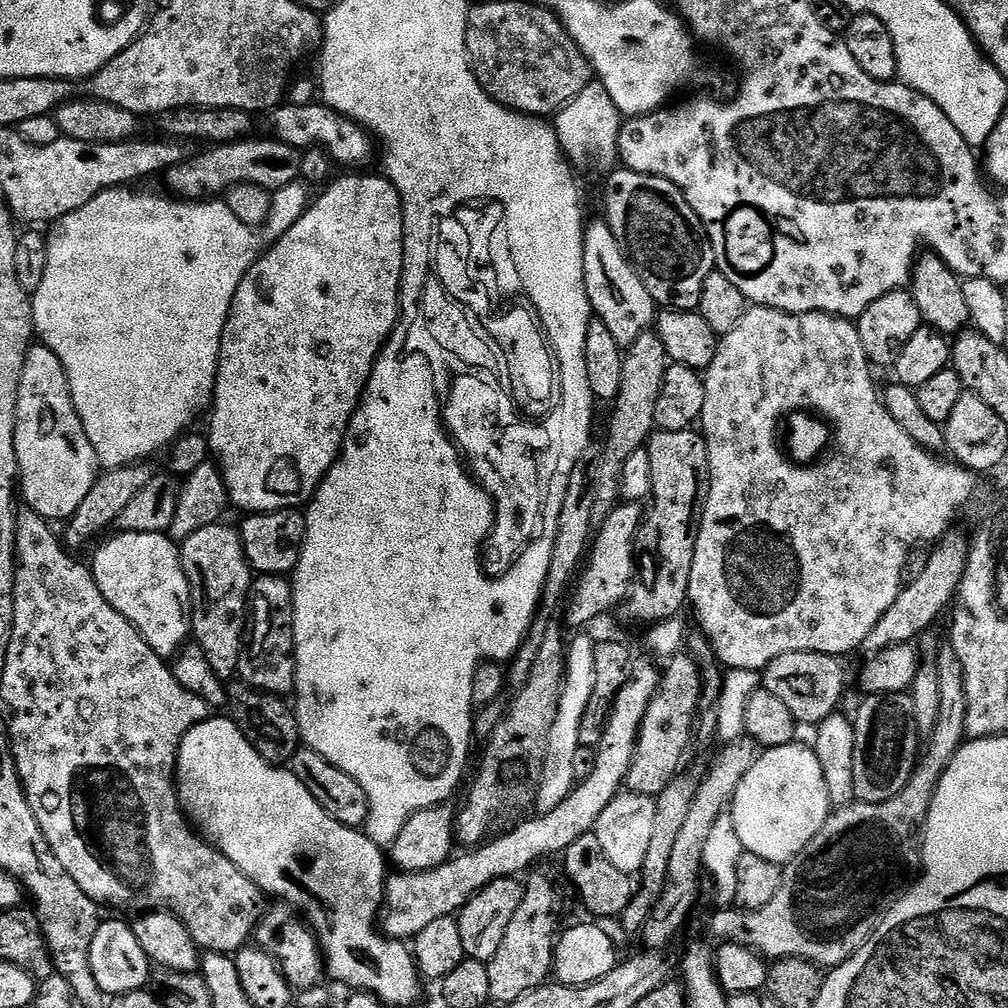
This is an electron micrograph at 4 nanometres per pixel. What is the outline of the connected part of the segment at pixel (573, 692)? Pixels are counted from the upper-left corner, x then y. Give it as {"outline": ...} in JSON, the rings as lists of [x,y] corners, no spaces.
{"outline":[[[576,634],[568,644],[568,669],[564,675],[564,689],[558,702],[558,718],[554,718],[554,726],[550,726],[550,738],[546,746],[544,769],[540,775],[540,785],[536,787],[537,813],[543,814],[562,806],[568,795],[572,793],[578,781],[574,774],[574,754],[581,748],[579,728],[583,715],[591,709],[591,698],[595,694],[594,654],[596,644],[588,634]]]}

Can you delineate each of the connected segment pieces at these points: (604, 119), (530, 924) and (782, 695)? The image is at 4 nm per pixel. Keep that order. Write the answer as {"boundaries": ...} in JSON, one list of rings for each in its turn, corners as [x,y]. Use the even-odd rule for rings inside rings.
{"boundaries":[[[[599,82],[590,83],[584,87],[554,116],[554,127],[560,148],[567,156],[569,164],[577,169],[596,168],[601,164],[604,170],[608,170],[617,163],[616,143],[620,137],[621,123],[622,114],[614,106],[614,98],[610,98],[610,94]]],[[[529,875],[524,884],[524,897],[518,902],[518,911],[510,921],[498,954],[487,961],[490,994],[493,1005],[503,1006],[540,988],[553,975],[553,952],[556,950],[556,884],[548,876]]],[[[796,652],[774,658],[762,671],[763,691],[774,694],[794,714],[797,725],[820,725],[826,718],[837,715],[844,696],[843,659],[824,653]]]]}

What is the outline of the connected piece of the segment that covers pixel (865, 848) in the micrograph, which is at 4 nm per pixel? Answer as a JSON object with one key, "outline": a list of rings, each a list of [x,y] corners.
{"outline":[[[945,646],[940,657],[934,660],[938,674],[938,686],[942,686],[941,705],[938,710],[938,722],[931,736],[927,737],[926,747],[912,772],[912,781],[894,798],[881,804],[853,802],[837,807],[828,820],[818,830],[812,842],[804,851],[791,861],[790,883],[785,884],[762,906],[762,910],[745,912],[731,906],[725,912],[716,912],[712,916],[712,932],[717,941],[729,944],[741,944],[760,953],[769,961],[785,960],[793,956],[820,965],[821,969],[831,970],[852,959],[858,952],[865,951],[868,939],[877,935],[879,926],[901,896],[912,887],[919,877],[924,862],[924,823],[928,821],[928,811],[936,793],[942,774],[966,743],[966,674],[958,654],[951,646]]]}

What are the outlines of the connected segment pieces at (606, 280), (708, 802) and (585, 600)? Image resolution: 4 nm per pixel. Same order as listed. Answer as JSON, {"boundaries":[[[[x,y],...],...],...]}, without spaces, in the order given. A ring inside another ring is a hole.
{"boundaries":[[[[603,219],[593,224],[591,221],[584,230],[584,281],[595,319],[600,320],[610,334],[614,334],[614,342],[621,346],[630,345],[653,327],[658,306],[654,298],[650,298],[650,290],[646,290],[632,261],[625,256],[614,230],[610,230]]],[[[743,738],[732,743],[725,743],[716,756],[712,769],[705,774],[696,785],[694,802],[690,802],[690,814],[686,814],[686,823],[678,833],[674,842],[674,850],[670,850],[670,870],[666,878],[666,890],[662,890],[662,898],[658,898],[658,906],[646,918],[642,939],[643,947],[648,950],[664,950],[676,936],[676,931],[688,920],[692,907],[696,904],[696,894],[700,890],[700,872],[705,871],[704,851],[706,838],[710,838],[710,830],[714,830],[714,822],[722,818],[731,809],[732,799],[752,763],[758,755],[758,744],[751,738]]],[[[627,502],[617,504],[610,514],[610,518],[606,518],[606,522],[599,525],[590,544],[586,567],[579,573],[574,584],[574,591],[566,604],[568,624],[570,627],[576,628],[572,630],[587,629],[584,628],[587,624],[594,623],[599,616],[614,611],[616,607],[617,611],[627,601],[628,593],[631,592],[632,585],[638,576],[637,540],[641,528],[641,505]]]]}

